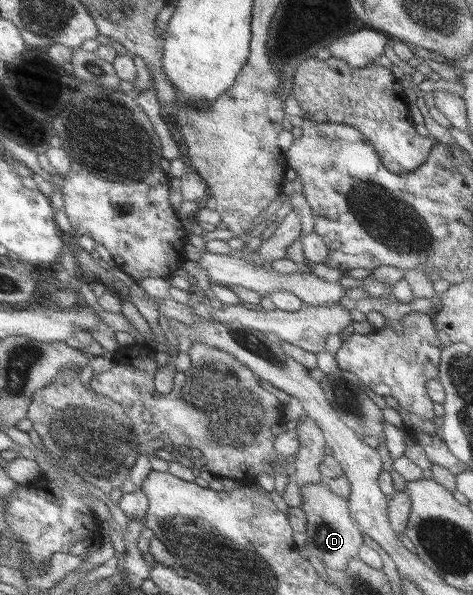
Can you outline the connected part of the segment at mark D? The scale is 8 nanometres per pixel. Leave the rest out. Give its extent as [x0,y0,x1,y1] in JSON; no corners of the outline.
[300,484,363,570]

